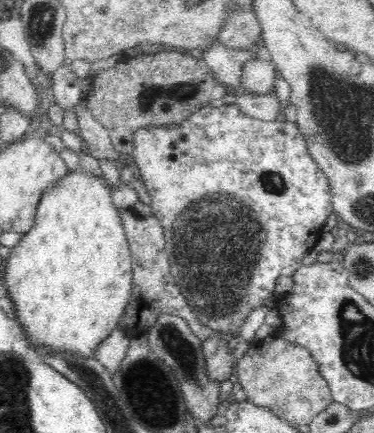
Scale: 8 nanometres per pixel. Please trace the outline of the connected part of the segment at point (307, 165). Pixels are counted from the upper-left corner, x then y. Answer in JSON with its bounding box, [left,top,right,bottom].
[131,104,334,336]

